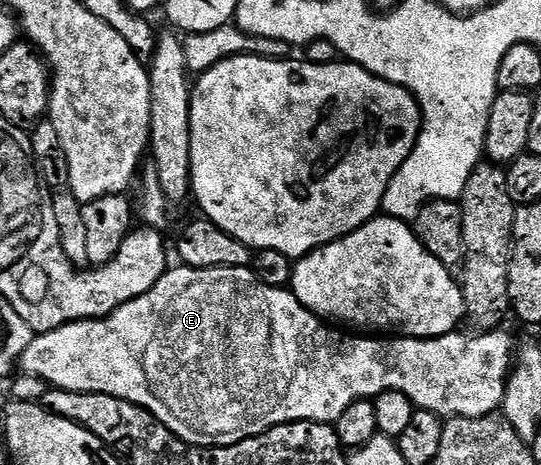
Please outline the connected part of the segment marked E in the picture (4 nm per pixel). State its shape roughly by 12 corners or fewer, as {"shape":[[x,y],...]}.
{"shape":[[170,267],[19,364],[226,448],[402,392],[498,411],[505,330],[330,326],[248,268]]}

